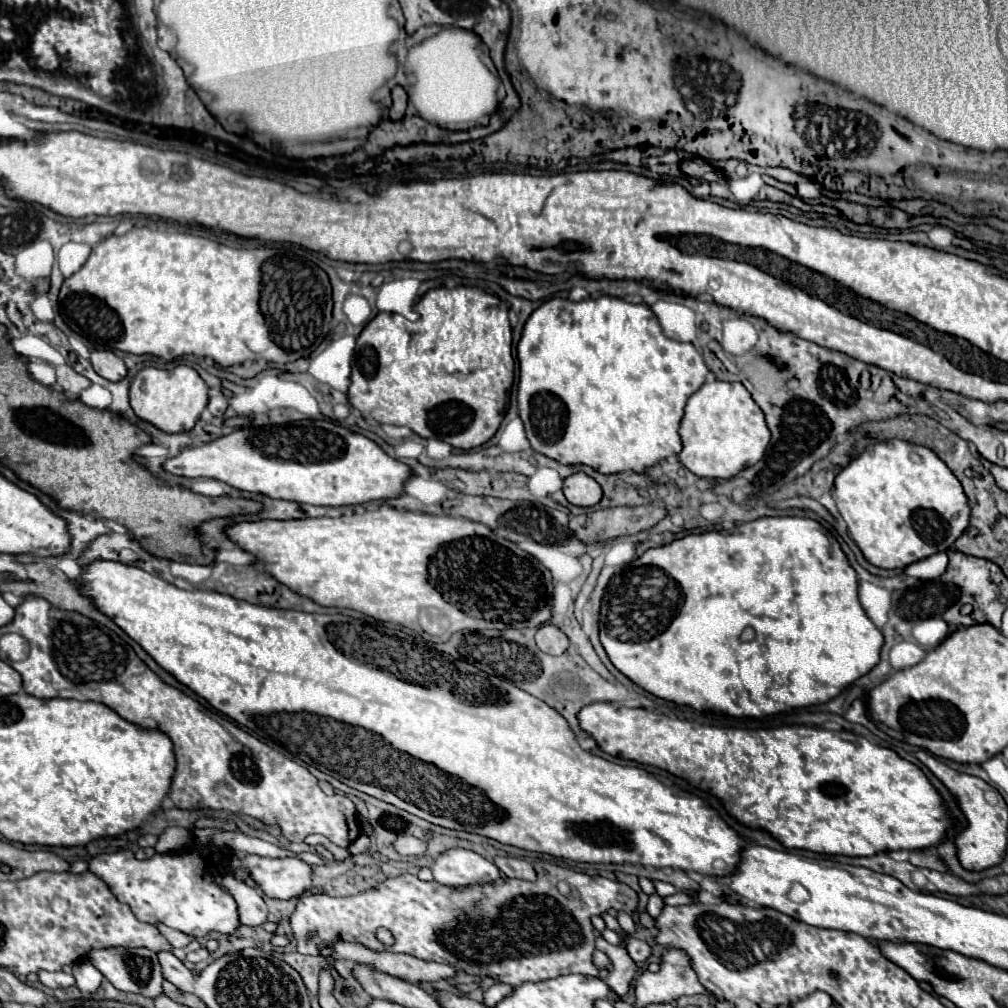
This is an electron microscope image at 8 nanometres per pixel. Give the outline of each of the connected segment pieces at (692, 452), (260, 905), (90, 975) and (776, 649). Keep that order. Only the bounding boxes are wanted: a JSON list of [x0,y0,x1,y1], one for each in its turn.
[[679,382,771,480],[219,876,267,926],[73,960,101,994],[601,516,883,718]]

